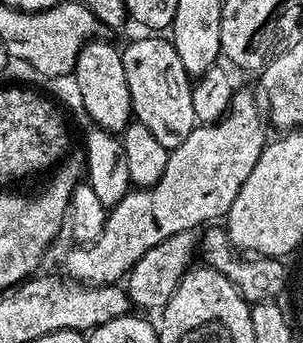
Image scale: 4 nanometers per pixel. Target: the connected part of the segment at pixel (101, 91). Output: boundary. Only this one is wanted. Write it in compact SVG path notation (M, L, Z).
M93 41L84 44L78 53L74 68L76 91L84 111L93 119L95 126L104 131L123 133L133 122L130 85L126 85L126 69L122 69L122 51L112 43Z

